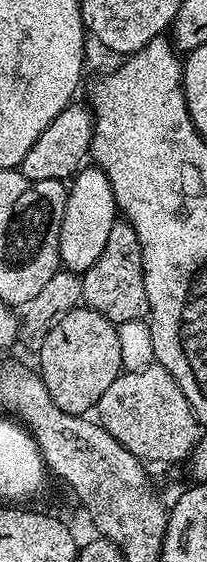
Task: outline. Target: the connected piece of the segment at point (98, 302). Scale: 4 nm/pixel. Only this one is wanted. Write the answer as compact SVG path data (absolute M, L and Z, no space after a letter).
M124 220L113 223L107 244L103 248L103 256L91 264L85 273L80 275L81 300L88 309L99 312L114 324L121 322L137 322L148 319L147 288L143 280L143 256L139 236L135 236L135 228Z

